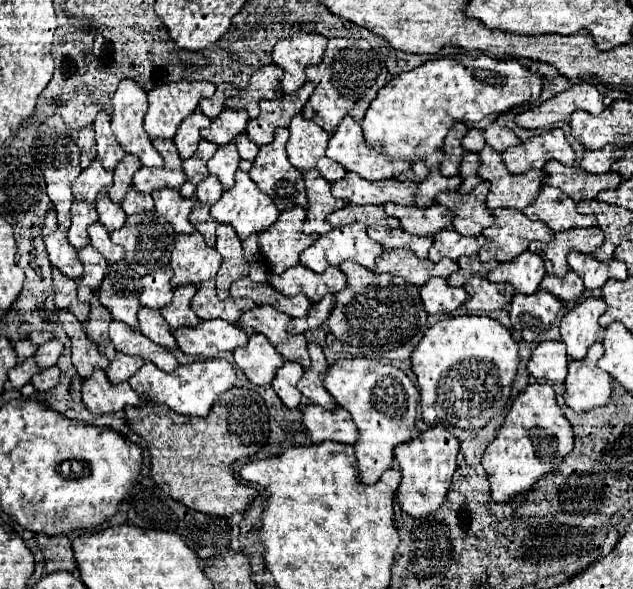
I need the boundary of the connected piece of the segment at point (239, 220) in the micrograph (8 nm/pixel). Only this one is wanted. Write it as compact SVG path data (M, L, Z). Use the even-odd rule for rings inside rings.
M238 171L236 173L236 185L222 193L218 203L210 207L210 215L212 215L212 219L216 223L232 225L234 231L238 233L238 237L246 239L252 233L262 233L264 229L274 225L278 221L278 217L280 217L280 211L274 207L274 203L264 193L260 193L260 189L254 185L254 181L250 179L248 173Z

